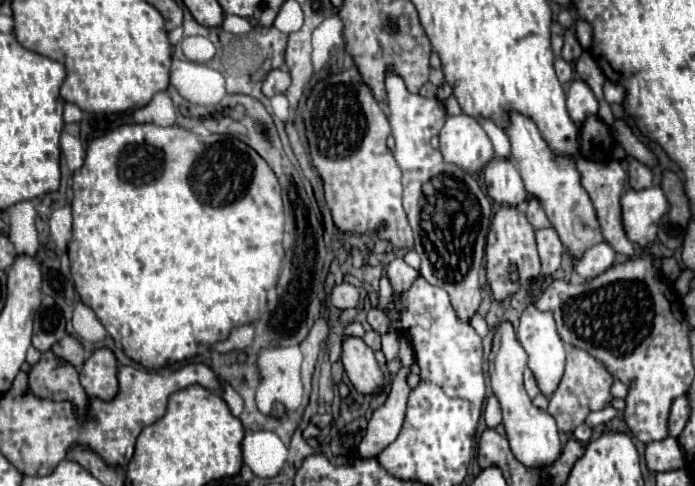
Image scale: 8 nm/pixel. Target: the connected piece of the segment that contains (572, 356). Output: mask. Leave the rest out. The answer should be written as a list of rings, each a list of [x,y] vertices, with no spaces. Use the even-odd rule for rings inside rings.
[[[568,347],[564,377],[562,377],[558,389],[550,395],[550,405],[548,405],[548,413],[556,419],[558,429],[564,433],[572,433],[578,425],[582,425],[586,415],[592,411],[590,403],[604,403],[604,407],[608,407],[612,401],[612,395],[610,395],[612,383],[614,383],[614,377],[608,373],[608,369],[602,361],[596,361],[584,349]]]

